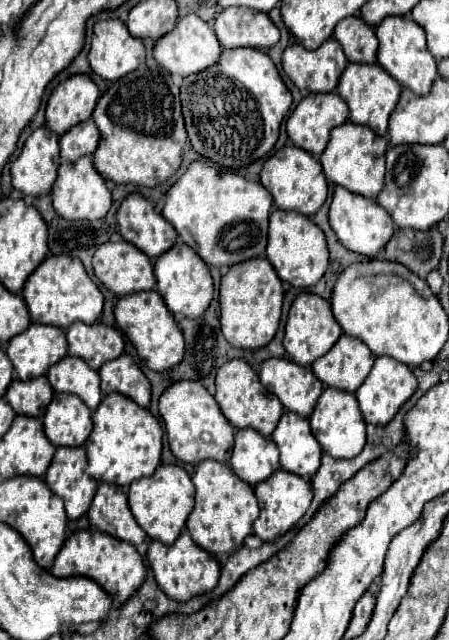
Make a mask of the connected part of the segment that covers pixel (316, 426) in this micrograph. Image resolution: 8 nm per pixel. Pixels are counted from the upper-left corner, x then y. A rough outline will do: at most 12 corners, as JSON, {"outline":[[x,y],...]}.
{"outline":[[324,388],[312,434],[334,458],[354,458],[366,422],[354,394]]}

